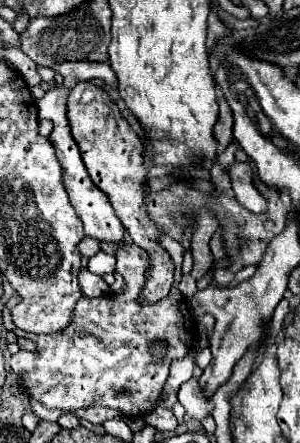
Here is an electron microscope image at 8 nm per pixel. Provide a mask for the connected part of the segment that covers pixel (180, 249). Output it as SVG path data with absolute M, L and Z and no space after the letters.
M165 235L165 237L161 239L161 245L167 247L167 251L169 251L171 257L173 257L173 263L175 263L175 277L181 277L181 263L183 263L185 247L183 247L179 241L175 241L173 237L169 237L169 235Z

